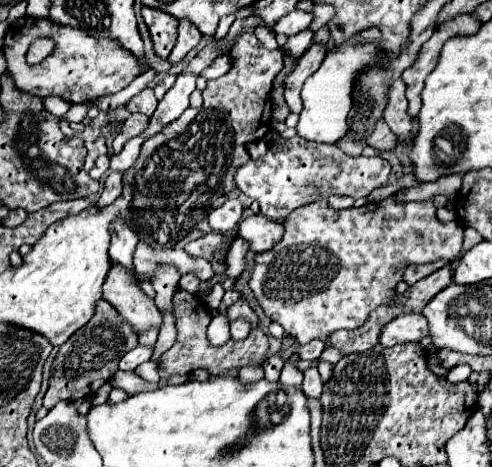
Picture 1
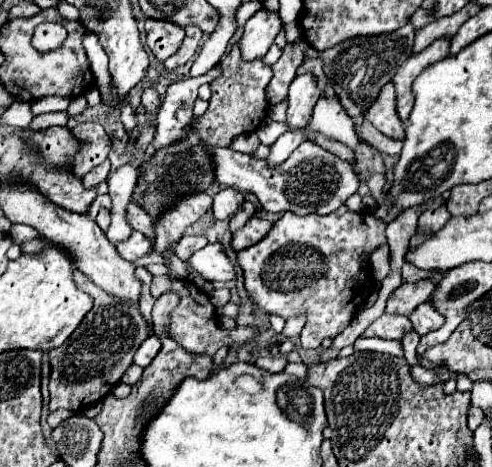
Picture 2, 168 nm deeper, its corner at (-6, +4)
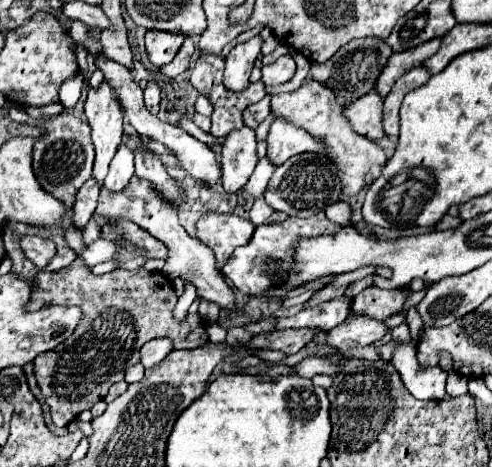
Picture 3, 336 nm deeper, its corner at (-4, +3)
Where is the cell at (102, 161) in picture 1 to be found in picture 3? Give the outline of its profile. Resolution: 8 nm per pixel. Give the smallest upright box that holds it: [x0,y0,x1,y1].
[72,179,100,229]

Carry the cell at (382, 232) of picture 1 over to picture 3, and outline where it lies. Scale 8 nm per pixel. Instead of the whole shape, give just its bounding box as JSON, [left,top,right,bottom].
[222,213,340,295]

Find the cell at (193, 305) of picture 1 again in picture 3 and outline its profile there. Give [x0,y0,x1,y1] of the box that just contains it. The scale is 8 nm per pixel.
[20,235,208,427]

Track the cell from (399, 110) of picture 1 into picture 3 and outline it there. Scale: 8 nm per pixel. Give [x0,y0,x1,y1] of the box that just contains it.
[344,91,384,141]

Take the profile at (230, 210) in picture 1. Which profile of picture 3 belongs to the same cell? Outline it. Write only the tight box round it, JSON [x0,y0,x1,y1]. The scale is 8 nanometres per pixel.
[220,127,258,193]

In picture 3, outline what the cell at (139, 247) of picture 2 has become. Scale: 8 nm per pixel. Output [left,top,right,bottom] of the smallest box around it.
[76,239,116,267]

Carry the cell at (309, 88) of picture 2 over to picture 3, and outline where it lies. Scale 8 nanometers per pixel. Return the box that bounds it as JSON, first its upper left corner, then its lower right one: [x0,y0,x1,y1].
[266,119,320,167]

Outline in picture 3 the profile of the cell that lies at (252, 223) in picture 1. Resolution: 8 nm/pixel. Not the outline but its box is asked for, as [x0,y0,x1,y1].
[196,213,254,269]

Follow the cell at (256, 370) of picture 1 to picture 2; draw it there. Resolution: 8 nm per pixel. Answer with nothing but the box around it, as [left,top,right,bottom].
[256,356,286,372]

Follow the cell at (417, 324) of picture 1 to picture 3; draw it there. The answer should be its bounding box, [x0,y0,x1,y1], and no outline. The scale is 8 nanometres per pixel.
[326,317,388,349]

